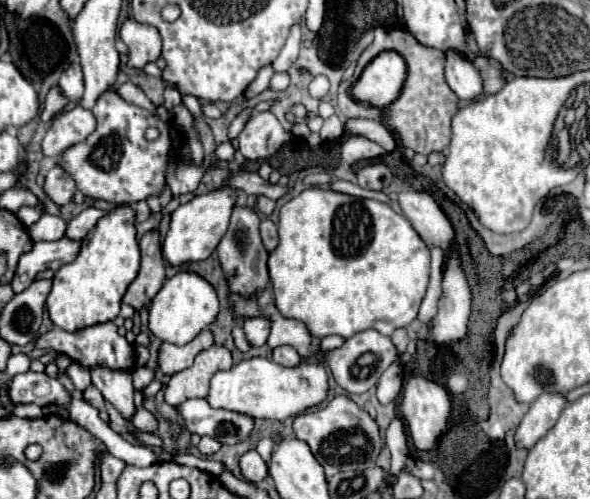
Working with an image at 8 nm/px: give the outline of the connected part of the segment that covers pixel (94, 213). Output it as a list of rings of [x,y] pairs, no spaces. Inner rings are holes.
[[[86,207],[80,215],[72,217],[66,225],[66,237],[72,239],[72,241],[80,241],[94,225],[96,225],[96,219],[100,219],[100,215],[104,215],[102,209],[96,209],[96,207]]]

